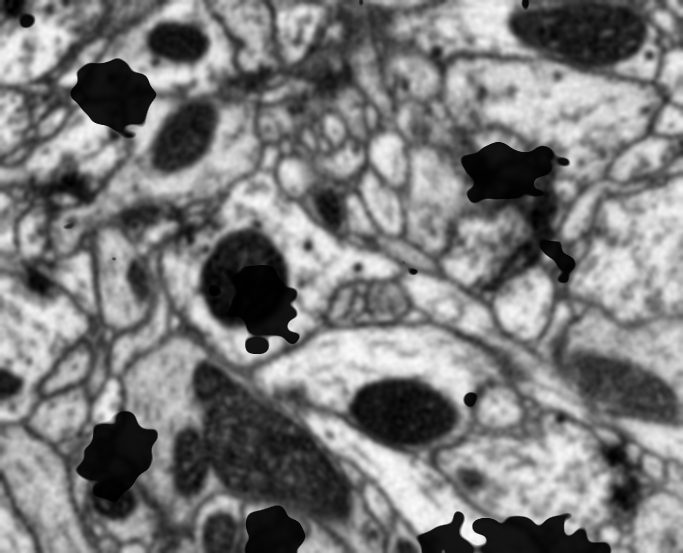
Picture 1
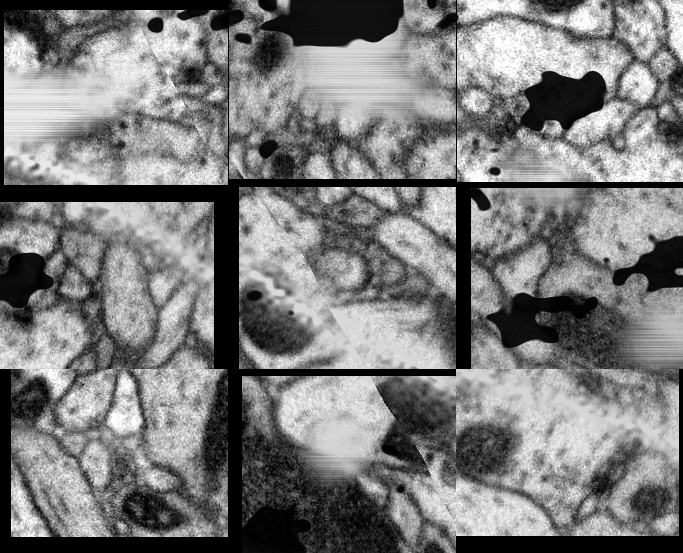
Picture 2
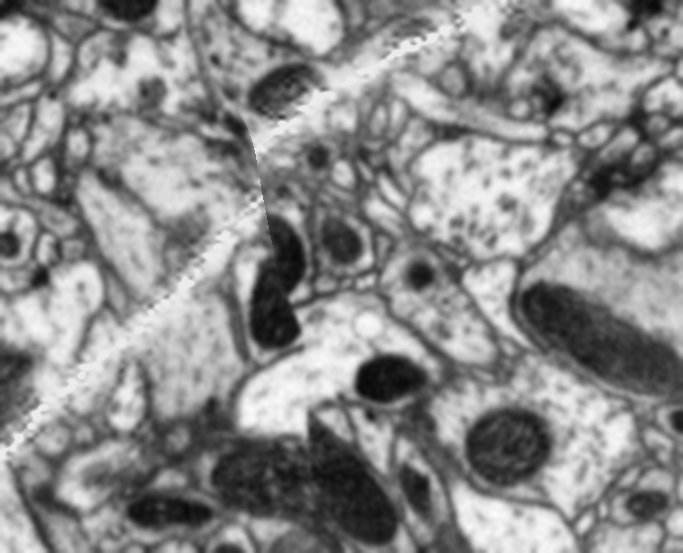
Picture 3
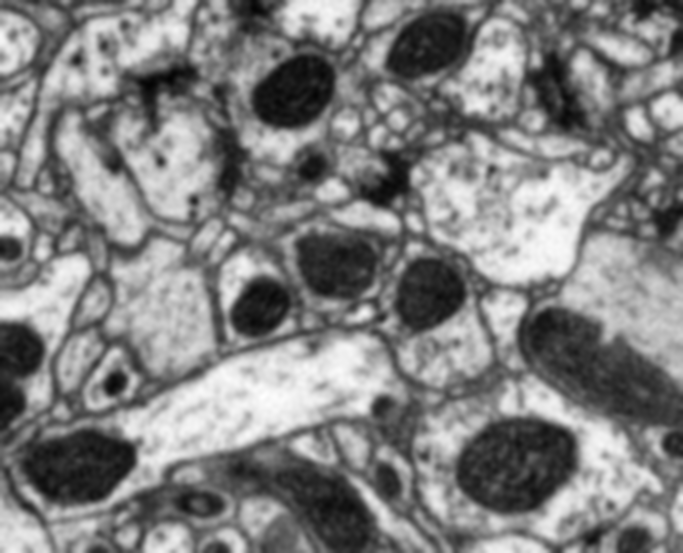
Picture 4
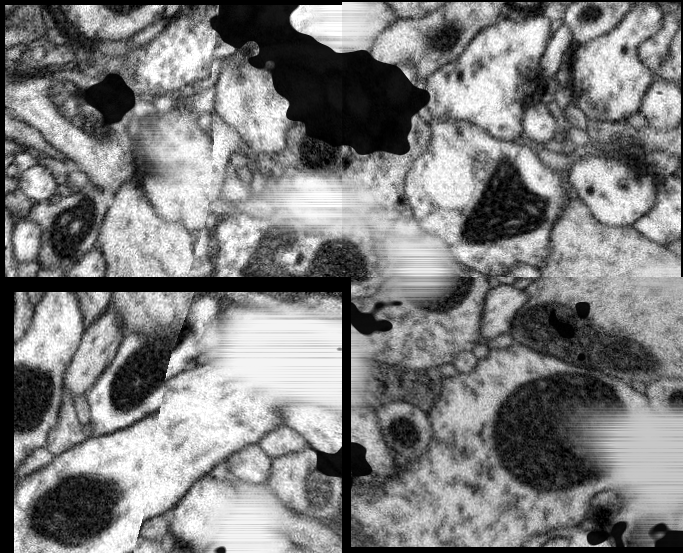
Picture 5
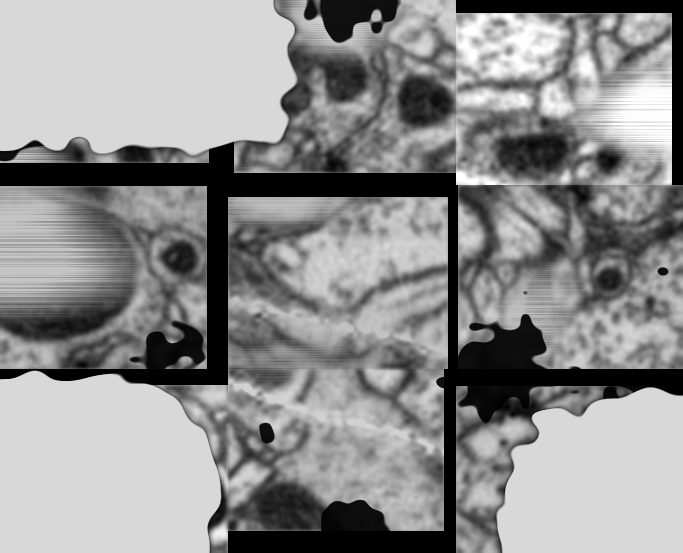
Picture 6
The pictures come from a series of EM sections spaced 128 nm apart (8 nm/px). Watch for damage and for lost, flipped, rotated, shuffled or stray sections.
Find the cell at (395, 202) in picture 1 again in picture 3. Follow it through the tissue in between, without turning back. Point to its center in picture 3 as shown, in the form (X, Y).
(383, 183)

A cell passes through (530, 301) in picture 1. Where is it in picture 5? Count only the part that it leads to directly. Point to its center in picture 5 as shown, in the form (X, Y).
(502, 301)

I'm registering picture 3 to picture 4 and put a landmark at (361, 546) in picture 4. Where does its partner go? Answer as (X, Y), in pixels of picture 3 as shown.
(380, 530)

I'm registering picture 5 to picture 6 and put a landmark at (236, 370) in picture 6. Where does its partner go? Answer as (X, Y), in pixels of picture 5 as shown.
(475, 216)

